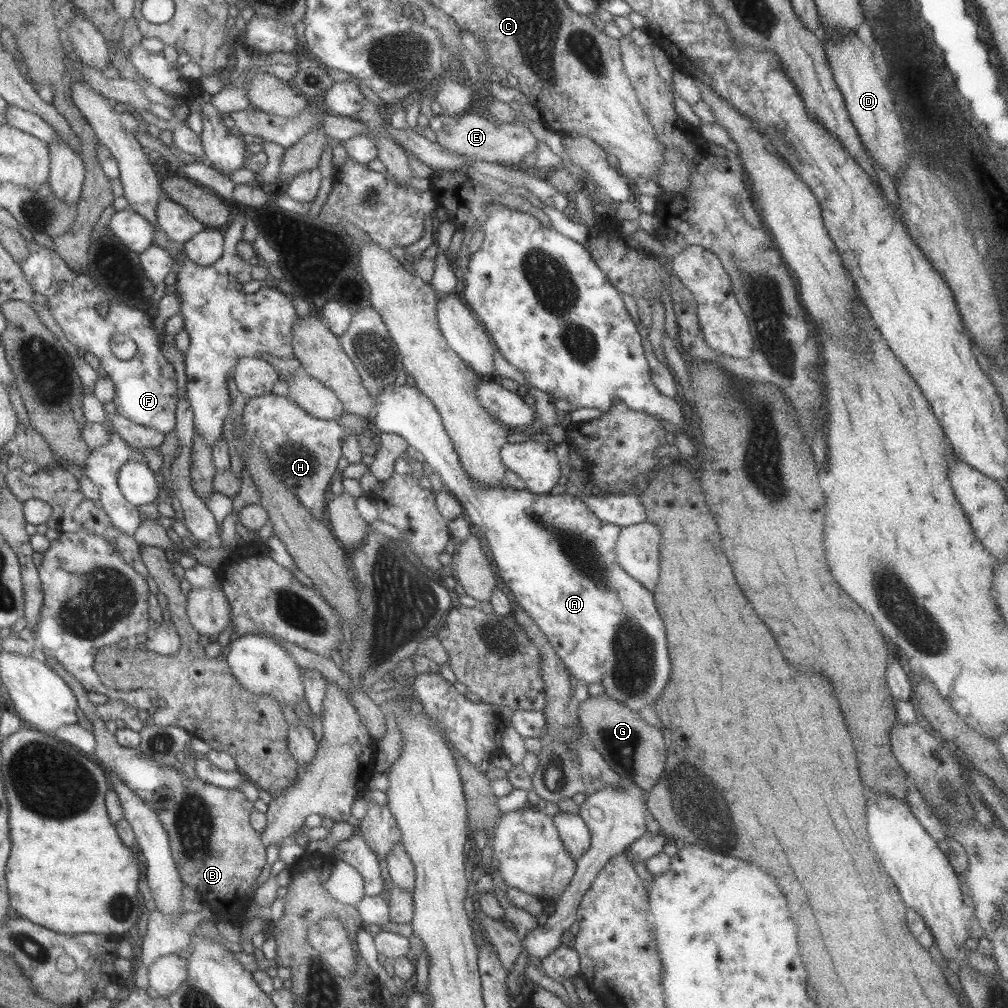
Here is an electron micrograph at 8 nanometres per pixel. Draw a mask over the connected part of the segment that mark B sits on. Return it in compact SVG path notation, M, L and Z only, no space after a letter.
M39 652L38 655L53 672L57 673L57 676L61 677L61 680L65 681L75 697L77 708L82 710L85 718L91 723L91 732L96 742L92 752L95 760L102 764L103 768L114 772L119 780L151 808L161 821L163 830L167 833L170 851L182 883L195 890L201 896L204 904L208 905L218 918L240 926L244 921L243 914L246 905L250 902L251 892L255 888L255 878L261 872L261 868L265 866L265 847L261 842L260 833L253 830L249 822L249 815L253 809L252 803L245 799L238 789L218 788L218 786L203 782L196 777L189 779L185 773L179 773L171 766L157 764L138 748L125 748L117 744L114 734L107 731L105 723L95 712L96 705L89 701L87 691L77 682L77 679L70 675L53 657L48 657L43 652Z

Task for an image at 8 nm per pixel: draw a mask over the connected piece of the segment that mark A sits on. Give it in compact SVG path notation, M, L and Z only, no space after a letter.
M396 382L385 385L382 391L377 393L374 398L373 410L375 411L375 426L380 432L392 432L401 436L403 440L412 448L421 454L422 461L427 462L429 467L439 474L442 480L443 489L450 492L455 499L458 500L462 509L463 515L468 522L473 526L476 533L480 533L480 537L483 538L488 550L491 550L491 556L497 567L497 574L505 583L507 590L512 592L514 600L520 604L521 608L525 609L530 619L539 627L542 634L545 635L545 640L549 642L551 648L563 666L566 667L568 673L580 682L585 684L593 684L593 682L599 682L604 688L604 694L609 698L624 704L629 710L633 712L639 712L643 706L650 706L653 708L657 702L659 696L663 692L667 680L669 680L669 654L667 654L667 644L665 644L665 632L663 632L663 622L655 610L655 601L652 591L647 590L638 580L635 580L623 572L616 562L615 544L618 540L620 527L615 524L607 524L601 522L589 508L582 502L581 498L577 498L575 495L569 495L561 493L558 495L544 494L538 495L529 492L527 489L517 490L513 487L500 486L499 488L493 488L492 486L478 486L472 482L472 480L463 472L461 465L458 461L457 453L453 450L453 445L449 440L448 434L443 428L439 413L436 411L434 404L415 387L403 383L398 385Z

